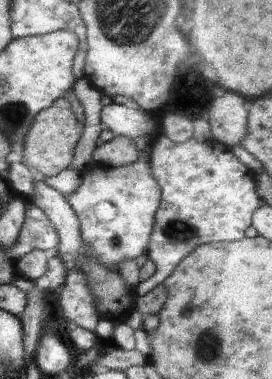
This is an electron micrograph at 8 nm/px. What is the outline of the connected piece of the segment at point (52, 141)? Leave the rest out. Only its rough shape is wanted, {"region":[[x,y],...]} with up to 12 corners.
{"region":[[58,97],[36,114],[23,163],[42,177],[70,168],[83,134]]}

